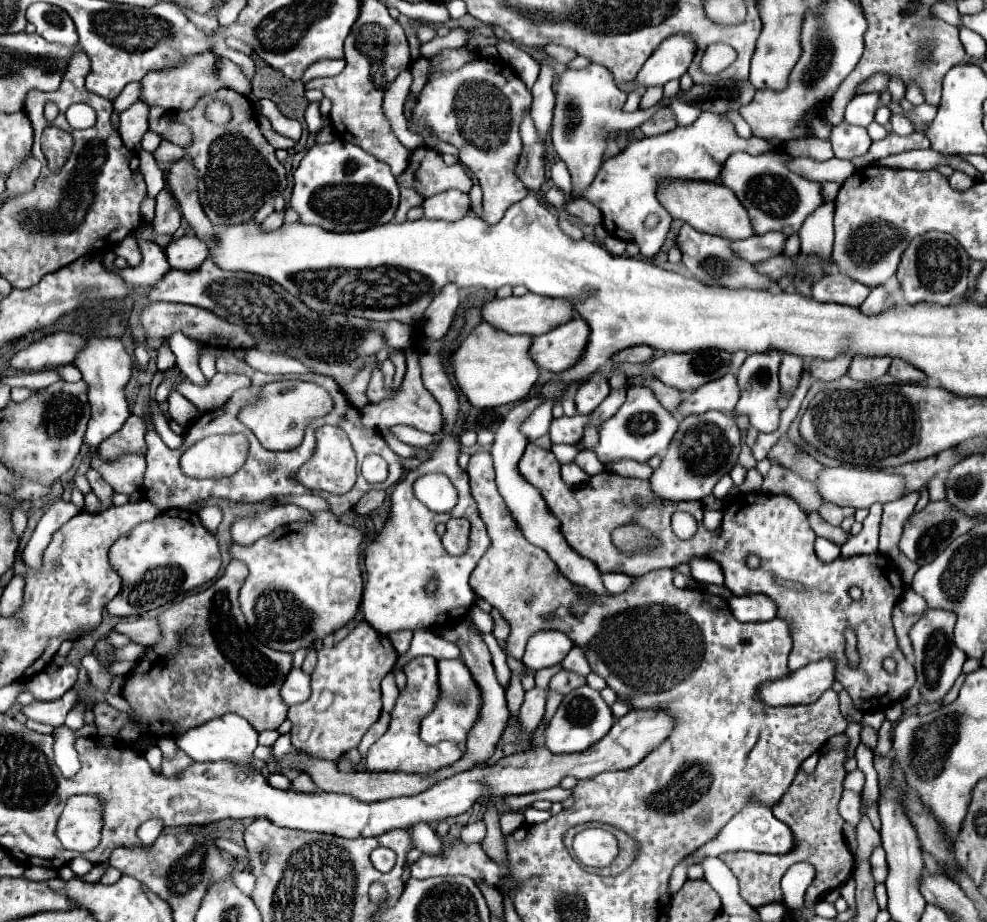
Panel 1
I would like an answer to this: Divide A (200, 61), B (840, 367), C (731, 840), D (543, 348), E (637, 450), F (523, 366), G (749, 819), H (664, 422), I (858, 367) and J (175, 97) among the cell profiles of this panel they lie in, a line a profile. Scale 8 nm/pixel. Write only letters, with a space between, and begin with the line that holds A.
A J
B
C G
D
E H
F
I

